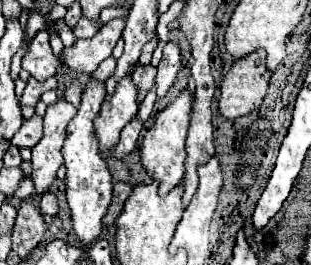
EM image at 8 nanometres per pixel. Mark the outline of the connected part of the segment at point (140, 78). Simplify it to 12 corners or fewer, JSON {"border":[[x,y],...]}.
{"border":[[138,65],[134,83],[140,89],[138,101],[154,85],[156,69]]}

